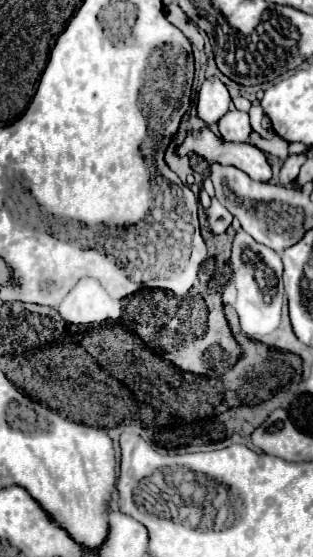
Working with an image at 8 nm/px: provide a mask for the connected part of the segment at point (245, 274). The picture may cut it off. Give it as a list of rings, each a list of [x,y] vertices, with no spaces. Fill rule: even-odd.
[[[235,221],[233,227],[235,227],[235,237],[233,237],[231,259],[229,259],[231,269],[233,269],[233,281],[235,281],[235,287],[237,287],[237,301],[235,301],[233,307],[235,307],[237,315],[239,315],[239,323],[241,323],[241,331],[243,331],[243,333],[247,333],[249,337],[267,335],[267,333],[275,331],[277,325],[279,325],[279,321],[281,321],[281,307],[283,307],[283,281],[281,281],[283,265],[281,265],[281,257],[279,257],[277,251],[271,251],[271,247],[263,247],[261,243],[255,243],[255,239],[251,239],[251,235],[247,235],[247,233],[241,229],[241,225],[239,225],[237,221]],[[245,247],[257,251],[257,253],[261,255],[261,259],[275,271],[275,275],[277,275],[279,281],[277,281],[277,295],[275,295],[273,299],[267,299],[267,297],[261,293],[261,289],[259,289],[259,285],[257,285],[257,281],[255,281],[255,275],[253,275],[253,267],[241,259],[241,253],[243,253]]]

